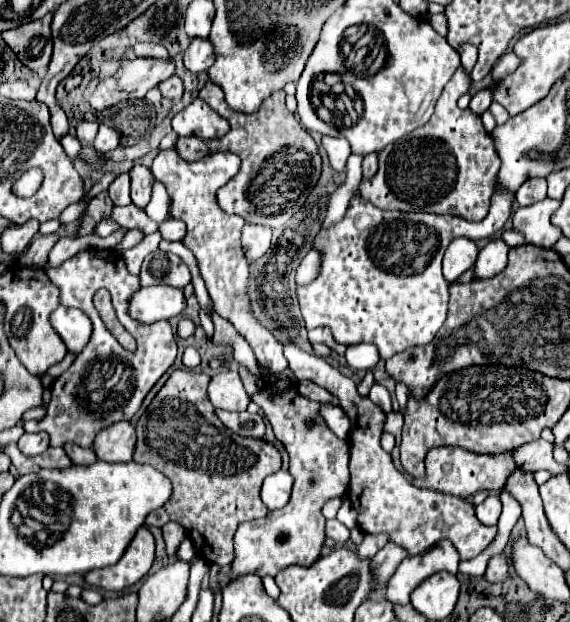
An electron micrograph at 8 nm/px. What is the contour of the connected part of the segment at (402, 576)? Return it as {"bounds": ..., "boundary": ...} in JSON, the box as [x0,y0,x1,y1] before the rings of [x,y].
{"bounds":[384,540,460,604],"boundary":[[[448,540],[438,542],[426,554],[404,558],[400,562],[398,570],[388,580],[384,598],[390,600],[392,604],[408,604],[412,590],[418,588],[422,580],[426,580],[428,576],[442,572],[442,570],[456,574],[458,562],[460,562],[458,552],[454,550],[454,546]]]}

